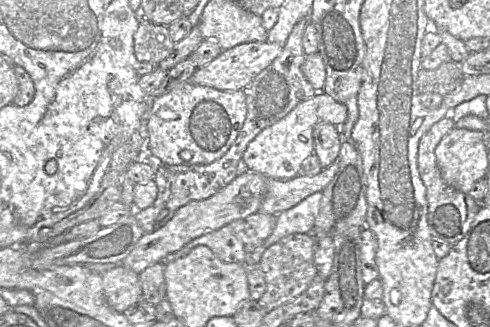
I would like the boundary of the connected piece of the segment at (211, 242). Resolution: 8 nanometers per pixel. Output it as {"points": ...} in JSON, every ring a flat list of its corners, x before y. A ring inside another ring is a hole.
{"points":[[229,225,197,237,183,246,180,250,165,257,165,263,186,256,194,247,207,246,221,261,225,263,246,263,248,254,243,243,236,237]]}

